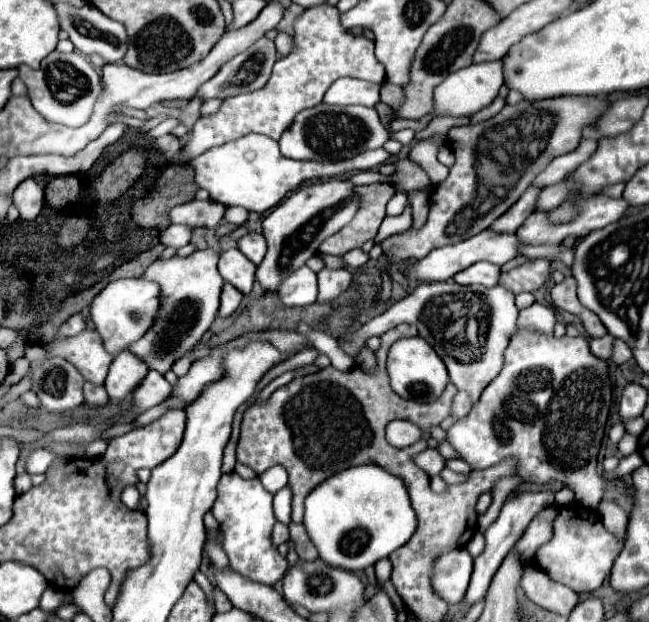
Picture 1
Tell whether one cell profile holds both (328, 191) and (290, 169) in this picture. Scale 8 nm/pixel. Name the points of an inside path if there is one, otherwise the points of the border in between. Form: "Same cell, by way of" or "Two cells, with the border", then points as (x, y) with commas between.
Two cells, with the border (266, 214), (272, 208), (275, 208), (287, 195), (295, 192), (301, 185), (311, 182)

